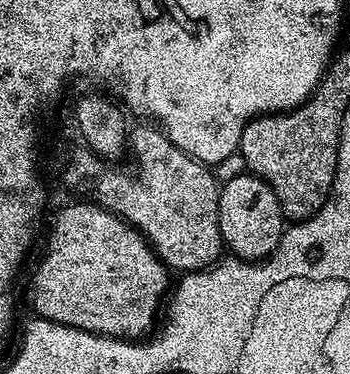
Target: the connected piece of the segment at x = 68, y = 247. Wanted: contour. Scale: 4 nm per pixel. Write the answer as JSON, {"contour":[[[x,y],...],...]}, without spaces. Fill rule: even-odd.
{"contour":[[[75,201],[79,202],[63,206],[56,212],[51,222],[51,235],[47,238],[47,251],[40,256],[31,274],[34,313],[51,322],[60,322],[62,326],[88,330],[91,334],[105,334],[109,338],[139,340],[150,335],[156,329],[155,317],[158,314],[160,317],[161,303],[168,289],[168,267],[164,266],[151,243],[126,218],[118,218],[94,201]]]}

